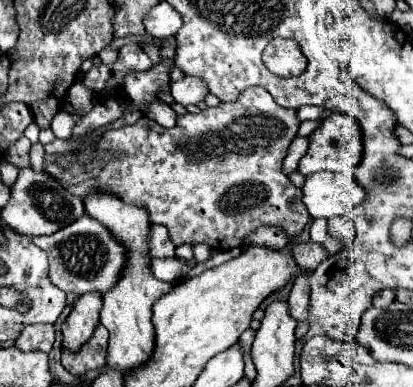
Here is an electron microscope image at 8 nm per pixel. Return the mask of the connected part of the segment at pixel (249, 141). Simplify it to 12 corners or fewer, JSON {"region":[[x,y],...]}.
{"region":[[265,87],[107,131],[45,173],[143,207],[175,245],[311,219]]}

